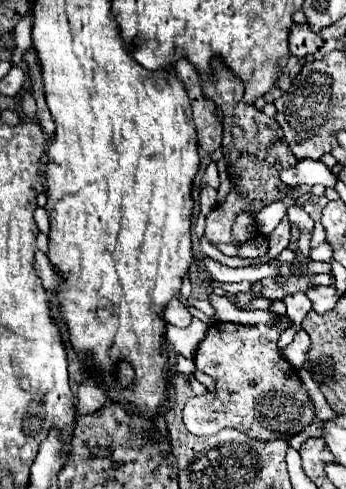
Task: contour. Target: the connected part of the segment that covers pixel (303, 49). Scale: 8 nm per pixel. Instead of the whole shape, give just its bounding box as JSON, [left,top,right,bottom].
[290,24,322,58]

